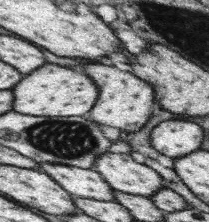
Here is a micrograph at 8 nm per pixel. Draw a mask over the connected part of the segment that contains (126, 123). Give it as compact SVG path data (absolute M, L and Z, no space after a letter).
M85 64L83 72L87 72L87 76L91 76L93 80L99 80L99 88L103 88L103 96L99 98L99 104L95 104L95 112L89 112L91 120L125 132L138 131L149 120L155 98L153 88L147 82L139 80L129 72L121 72L115 66L103 66L103 64Z

